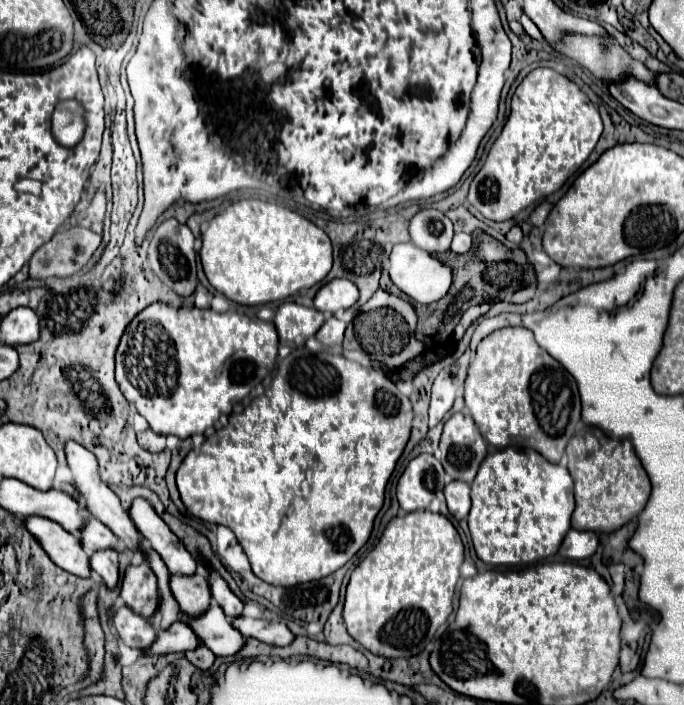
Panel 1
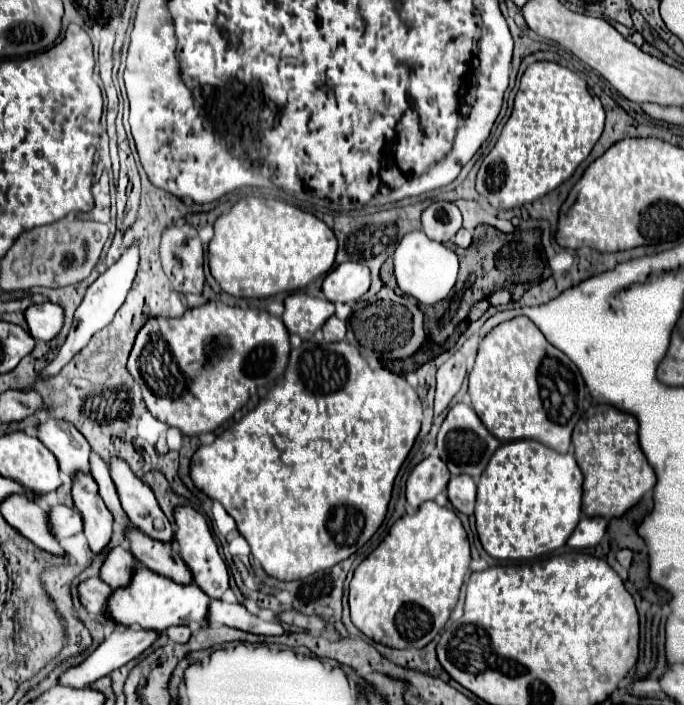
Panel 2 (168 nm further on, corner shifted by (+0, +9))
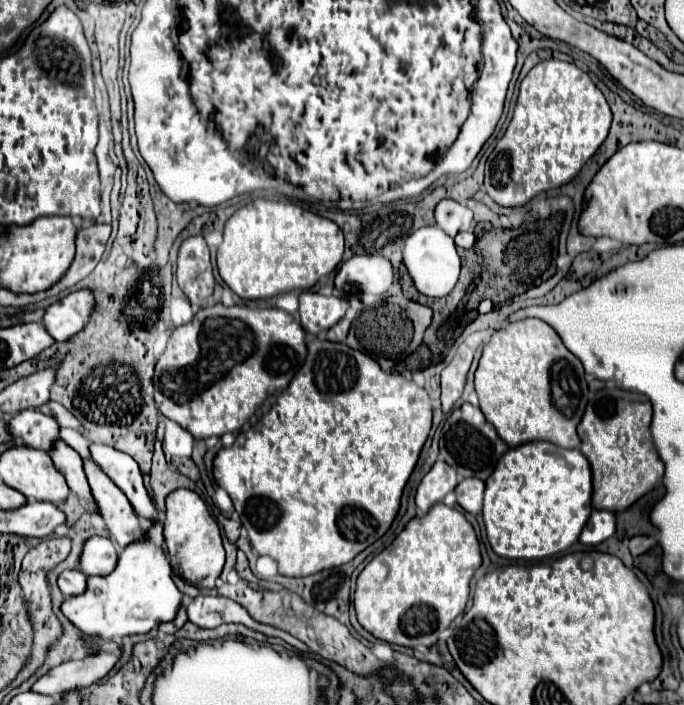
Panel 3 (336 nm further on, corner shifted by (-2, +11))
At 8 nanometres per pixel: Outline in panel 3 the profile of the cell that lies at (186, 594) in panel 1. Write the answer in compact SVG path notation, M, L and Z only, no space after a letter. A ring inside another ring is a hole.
M84 459L86 479L90 491L94 493L94 501L98 501L98 513L106 523L112 539L120 549L130 545L132 541L142 539L144 527L134 513L126 495L110 481L110 477L90 459Z

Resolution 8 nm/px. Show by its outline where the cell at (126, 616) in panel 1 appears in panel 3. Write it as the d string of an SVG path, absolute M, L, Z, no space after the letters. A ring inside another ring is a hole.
M66 569L58 577L58 587L60 587L64 597L80 595L82 591L86 591L86 577L78 569Z

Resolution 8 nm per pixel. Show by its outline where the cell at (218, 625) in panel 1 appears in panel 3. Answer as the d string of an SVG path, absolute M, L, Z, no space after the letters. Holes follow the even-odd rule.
M154 521L148 525L150 527L146 529L142 541L130 543L118 555L118 565L114 567L114 573L106 577L88 577L86 591L82 595L74 595L62 601L62 615L82 633L98 635L108 641L118 641L126 635L148 633L160 623L174 619L182 601L182 593L172 581L170 559L164 551L162 523Z

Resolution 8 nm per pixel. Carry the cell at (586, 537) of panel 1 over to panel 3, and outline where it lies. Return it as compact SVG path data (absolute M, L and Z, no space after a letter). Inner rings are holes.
M594 509L582 535L580 535L580 543L584 545L598 545L602 541L606 541L608 537L612 537L616 531L614 525L614 513L612 511L600 511Z

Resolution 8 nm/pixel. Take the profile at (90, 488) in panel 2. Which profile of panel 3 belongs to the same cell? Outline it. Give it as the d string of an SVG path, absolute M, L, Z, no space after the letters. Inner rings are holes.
M54 441L54 449L50 449L48 455L52 457L56 469L66 477L68 487L88 501L92 513L98 513L96 503L92 499L92 493L90 493L90 487L86 483L86 475L82 469L82 457L74 449L70 449L64 441Z

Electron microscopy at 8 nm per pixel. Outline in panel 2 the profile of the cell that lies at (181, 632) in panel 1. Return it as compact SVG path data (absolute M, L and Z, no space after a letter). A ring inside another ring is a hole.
M120 629L112 631L104 643L78 667L70 667L62 677L62 685L86 687L96 679L110 675L114 669L126 665L128 661L142 655L154 641L160 637L158 631L140 631L140 629Z

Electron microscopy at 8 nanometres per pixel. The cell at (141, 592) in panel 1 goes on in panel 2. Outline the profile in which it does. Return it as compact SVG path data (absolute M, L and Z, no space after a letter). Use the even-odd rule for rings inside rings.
M114 547L100 569L100 579L106 581L112 589L126 587L128 579L132 579L132 571L136 571L136 565L138 561L128 549Z

